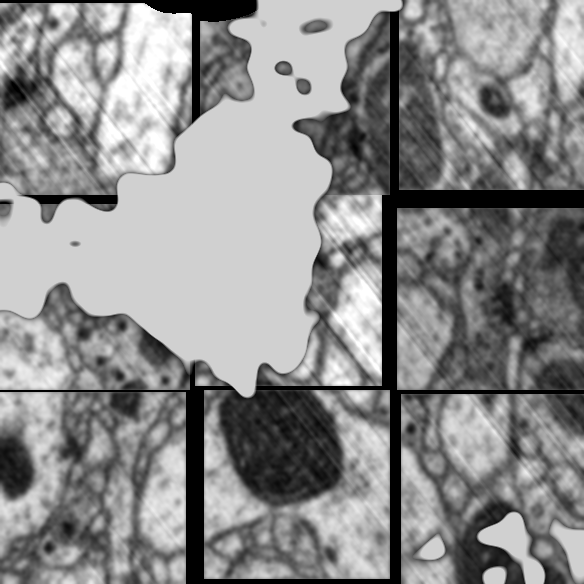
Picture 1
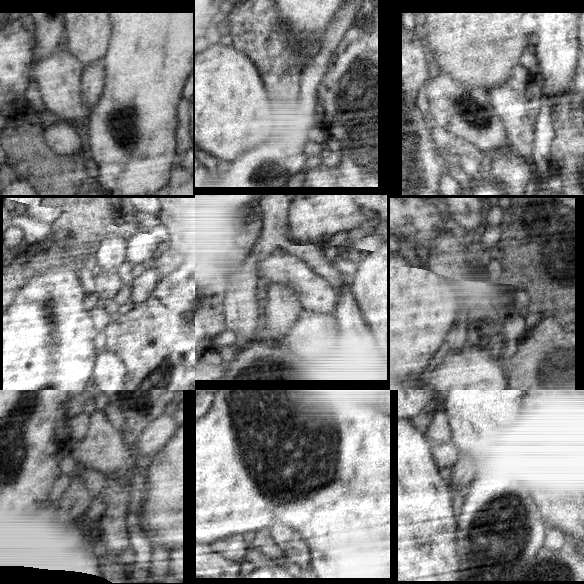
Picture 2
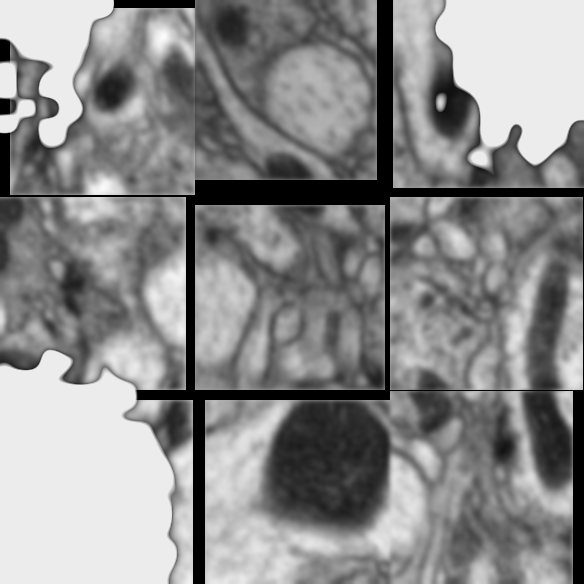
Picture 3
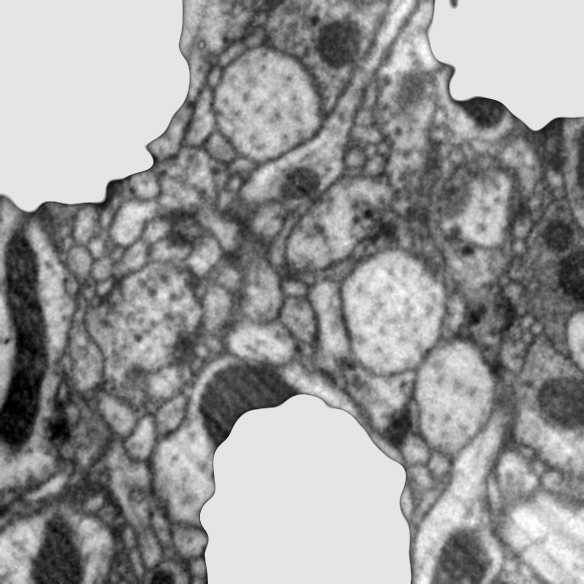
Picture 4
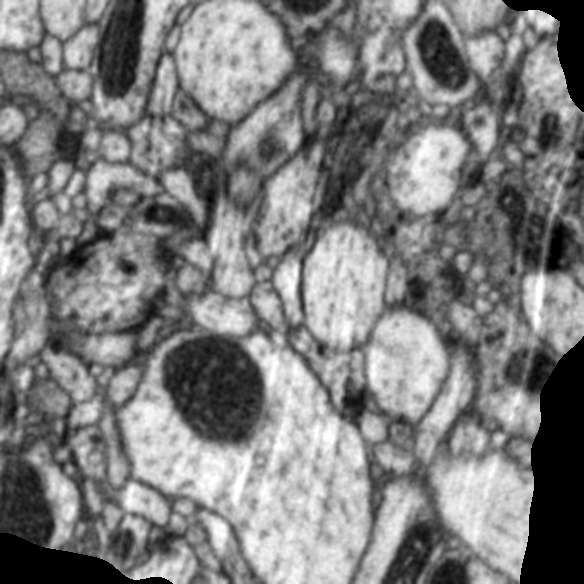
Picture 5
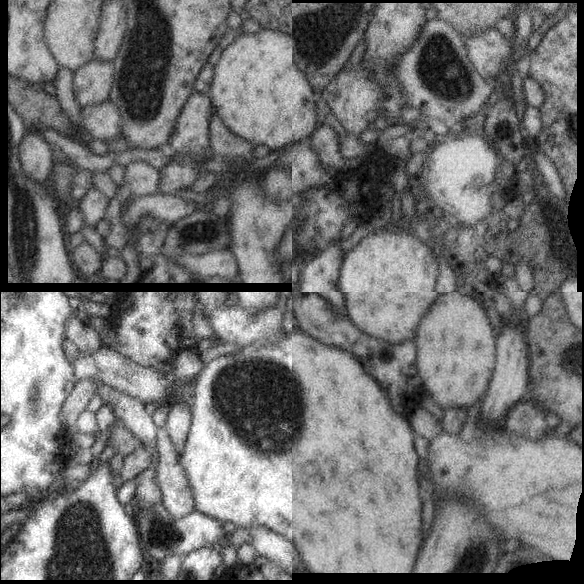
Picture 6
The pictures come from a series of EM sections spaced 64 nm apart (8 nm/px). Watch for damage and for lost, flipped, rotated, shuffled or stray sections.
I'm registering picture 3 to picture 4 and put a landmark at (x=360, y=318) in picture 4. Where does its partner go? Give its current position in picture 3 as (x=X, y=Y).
(x=237, y=312)

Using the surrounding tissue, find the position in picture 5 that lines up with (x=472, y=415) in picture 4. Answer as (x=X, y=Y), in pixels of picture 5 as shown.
(x=426, y=393)

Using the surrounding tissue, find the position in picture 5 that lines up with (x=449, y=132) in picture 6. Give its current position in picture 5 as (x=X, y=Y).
(x=430, y=111)

